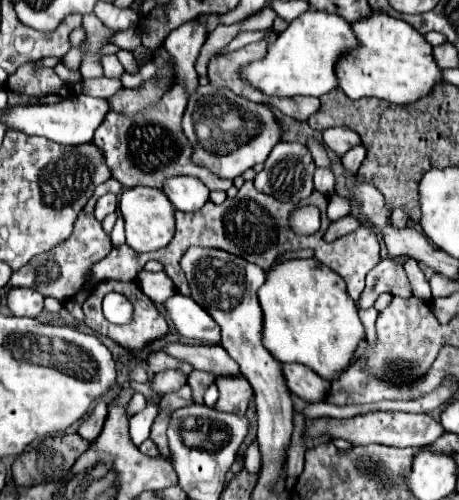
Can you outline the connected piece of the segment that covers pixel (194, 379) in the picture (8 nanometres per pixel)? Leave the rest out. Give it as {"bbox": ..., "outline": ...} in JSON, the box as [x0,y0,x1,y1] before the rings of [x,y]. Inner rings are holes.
{"bbox":[188,372,216,404],"outline":[[[192,372],[188,376],[188,386],[192,388],[192,400],[196,404],[204,404],[204,392],[216,378],[208,372]]]}

